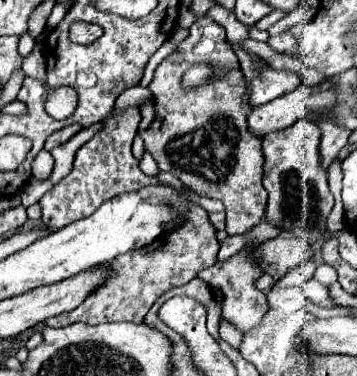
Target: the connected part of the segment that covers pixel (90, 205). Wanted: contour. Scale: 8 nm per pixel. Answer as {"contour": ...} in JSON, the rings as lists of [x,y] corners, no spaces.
{"contour":[[[132,106],[126,110],[110,110],[110,116],[102,120],[102,128],[76,152],[72,172],[58,184],[54,184],[54,188],[46,192],[46,196],[42,196],[42,200],[38,202],[42,208],[42,224],[46,230],[60,230],[64,228],[64,222],[74,222],[96,212],[96,208],[102,202],[112,200],[112,196],[118,196],[122,192],[136,192],[146,184],[160,184],[158,178],[146,176],[140,170],[136,158],[130,152],[140,120],[140,108]]]}

